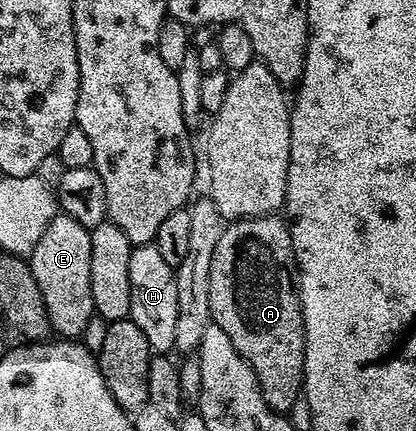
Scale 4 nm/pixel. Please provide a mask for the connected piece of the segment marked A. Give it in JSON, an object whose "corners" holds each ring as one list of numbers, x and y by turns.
{"corners":[[276,213,229,222,214,246,214,257,210,260,212,323,230,337,230,345,238,349,260,382,260,392,266,405,277,413,288,413,294,401,302,395,304,386,304,314,294,282,295,266,288,223]]}

